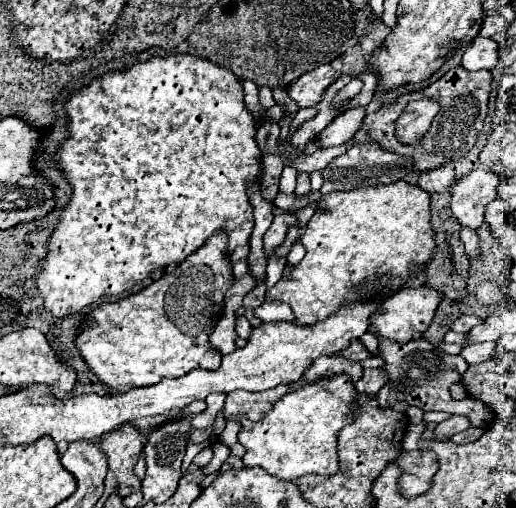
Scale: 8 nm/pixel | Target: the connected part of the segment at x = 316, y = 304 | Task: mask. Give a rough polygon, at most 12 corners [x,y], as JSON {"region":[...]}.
{"region":[[326,194],[266,298],[300,325],[390,298],[436,254],[430,194]]}

